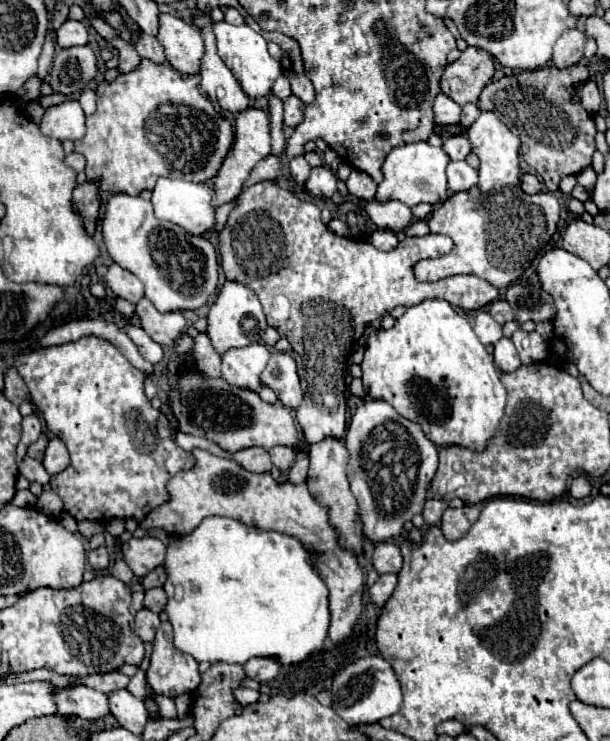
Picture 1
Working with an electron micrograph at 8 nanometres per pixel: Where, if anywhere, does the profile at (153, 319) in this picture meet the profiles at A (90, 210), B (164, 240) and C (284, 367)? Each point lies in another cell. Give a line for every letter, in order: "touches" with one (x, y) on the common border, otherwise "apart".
A: apart
B: touches (158, 308)
C: apart

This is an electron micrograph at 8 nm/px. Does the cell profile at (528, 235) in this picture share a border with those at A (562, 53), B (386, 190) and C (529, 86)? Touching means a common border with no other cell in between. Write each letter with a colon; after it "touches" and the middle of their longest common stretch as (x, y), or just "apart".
A: apart
B: touches (444, 200)
C: touches (506, 127)

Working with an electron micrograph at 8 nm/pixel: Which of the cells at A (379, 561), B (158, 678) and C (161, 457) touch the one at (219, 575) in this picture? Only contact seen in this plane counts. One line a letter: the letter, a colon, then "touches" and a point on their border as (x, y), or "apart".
A: apart
B: touches (178, 647)
C: apart

